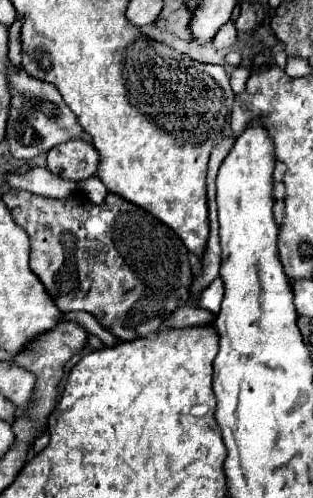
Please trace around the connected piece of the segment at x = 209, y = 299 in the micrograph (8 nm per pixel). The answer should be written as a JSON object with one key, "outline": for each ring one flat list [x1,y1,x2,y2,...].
{"outline":[[217,277,209,287,205,287,199,295,201,299,197,305,217,314,220,311,221,302,223,301,223,281]]}

